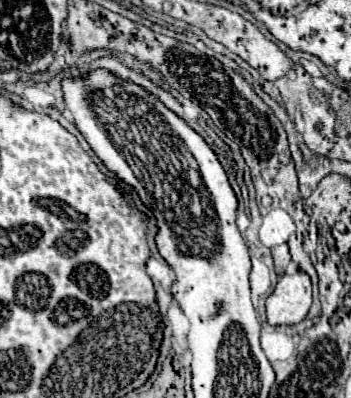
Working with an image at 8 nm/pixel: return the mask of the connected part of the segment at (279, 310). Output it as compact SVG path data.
M304 271L284 273L274 293L266 299L266 315L270 325L300 323L312 305L312 281Z

